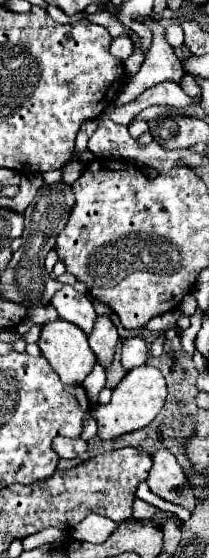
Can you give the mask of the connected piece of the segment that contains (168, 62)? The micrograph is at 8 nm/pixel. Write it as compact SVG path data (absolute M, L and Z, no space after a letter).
M151 22L149 28L153 30L153 44L147 52L147 58L145 58L141 70L135 76L129 76L127 82L123 84L123 88L119 90L117 104L135 100L143 90L151 88L153 84L159 84L165 80L179 82L185 74L181 60L175 56L173 48L163 40L161 26Z

